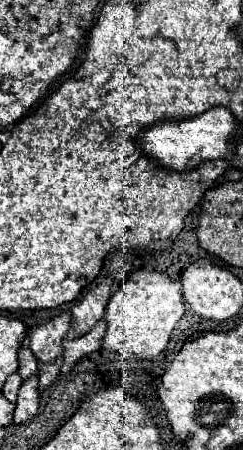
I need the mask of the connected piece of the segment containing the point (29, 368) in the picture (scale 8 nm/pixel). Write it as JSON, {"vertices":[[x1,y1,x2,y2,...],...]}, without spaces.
{"vertices":[[23,346,19,350,19,370,17,372,19,372,21,380,27,380,27,378,37,374,37,360,35,360,33,352,27,346]]}

